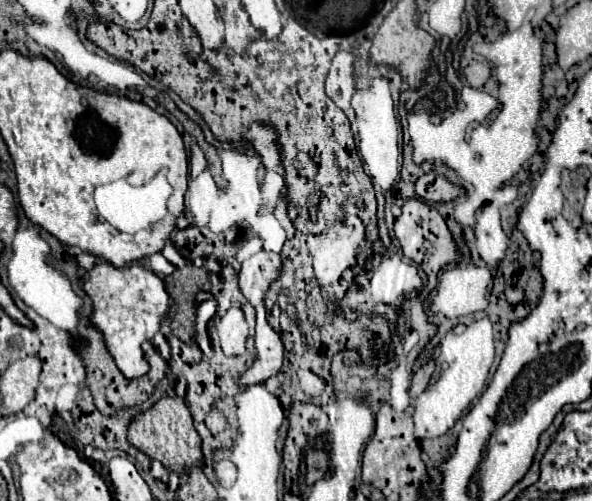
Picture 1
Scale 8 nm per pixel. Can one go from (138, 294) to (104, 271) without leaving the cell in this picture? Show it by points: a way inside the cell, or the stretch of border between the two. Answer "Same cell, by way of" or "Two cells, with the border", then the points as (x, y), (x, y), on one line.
Same cell, by way of (117, 293)

